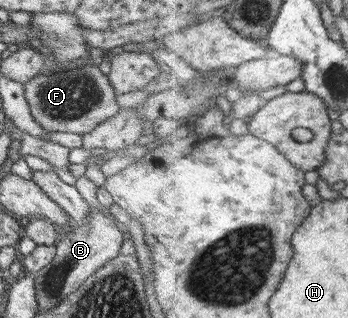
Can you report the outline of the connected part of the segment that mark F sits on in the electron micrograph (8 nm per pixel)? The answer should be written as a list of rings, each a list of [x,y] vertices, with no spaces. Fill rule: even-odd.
[[[89,61],[88,65],[80,69],[50,66],[43,73],[32,76],[22,87],[30,115],[47,135],[50,132],[62,132],[82,136],[118,110],[107,75],[100,73],[94,61]]]

